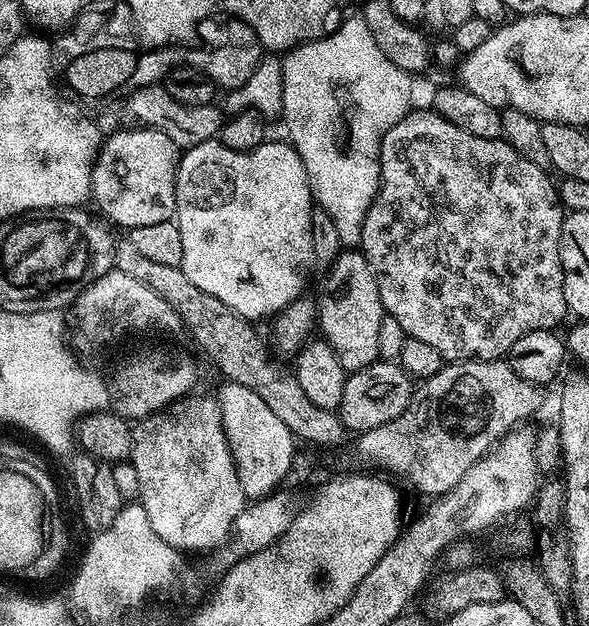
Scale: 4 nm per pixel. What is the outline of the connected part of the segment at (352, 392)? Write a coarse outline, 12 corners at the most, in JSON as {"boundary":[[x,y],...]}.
{"boundary":[[379,359],[347,375],[341,421],[354,434],[400,418],[415,381]]}

